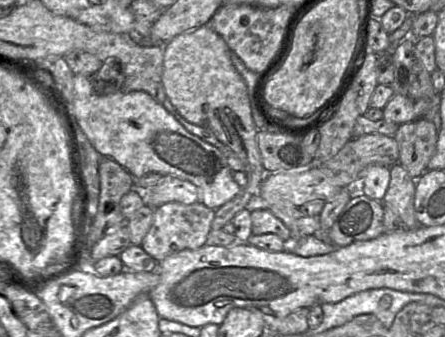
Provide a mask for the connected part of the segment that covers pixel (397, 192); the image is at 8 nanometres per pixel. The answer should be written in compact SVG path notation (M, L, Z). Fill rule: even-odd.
M399 163L390 167L390 182L383 198L383 205L391 208L407 228L419 225L414 212L416 180Z

